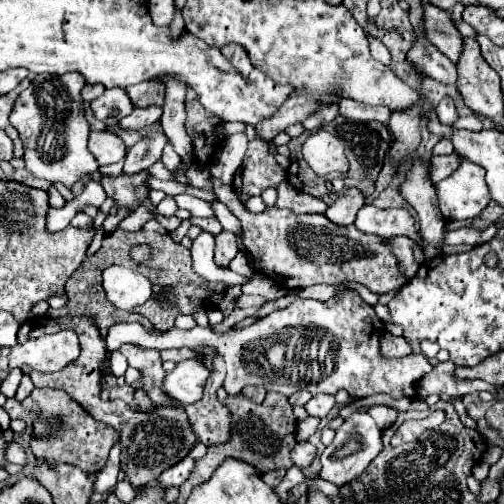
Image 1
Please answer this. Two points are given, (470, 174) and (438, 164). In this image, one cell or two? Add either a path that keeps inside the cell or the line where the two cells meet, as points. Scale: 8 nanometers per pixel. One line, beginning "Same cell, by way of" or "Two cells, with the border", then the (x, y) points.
Two cells, with the border (436, 186), (443, 179), (446, 179), (449, 175), (451, 175), (451, 173), (453, 173), (455, 169), (457, 169), (458, 164), (460, 164), (461, 157)

